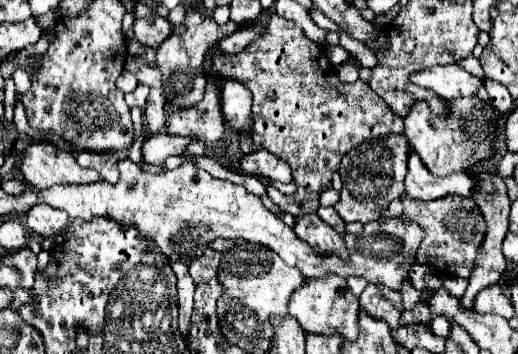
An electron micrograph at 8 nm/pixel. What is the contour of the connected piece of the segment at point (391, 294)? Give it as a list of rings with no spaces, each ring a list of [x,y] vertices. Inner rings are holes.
[[[374,283],[378,289],[380,289],[380,293],[388,299],[388,301],[392,301],[392,303],[396,303],[396,307],[400,307],[400,311],[404,311],[404,307],[402,307],[402,295],[396,291],[396,289],[390,289],[390,287],[386,287],[384,283]]]

